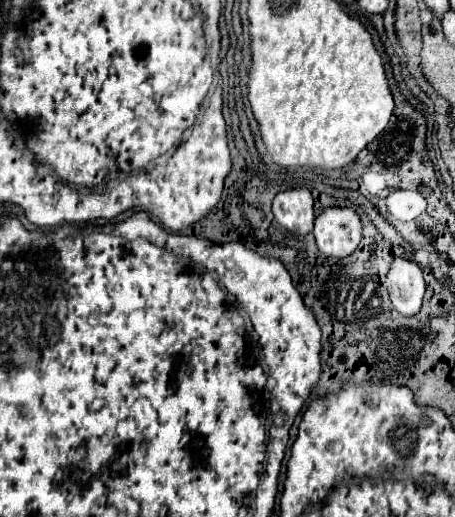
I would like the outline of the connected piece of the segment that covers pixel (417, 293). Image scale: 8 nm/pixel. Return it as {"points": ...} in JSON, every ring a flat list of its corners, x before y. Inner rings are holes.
{"points":[[393,259,393,265,387,275,387,289,391,303,399,313,413,317,421,311,425,281,415,261]]}

